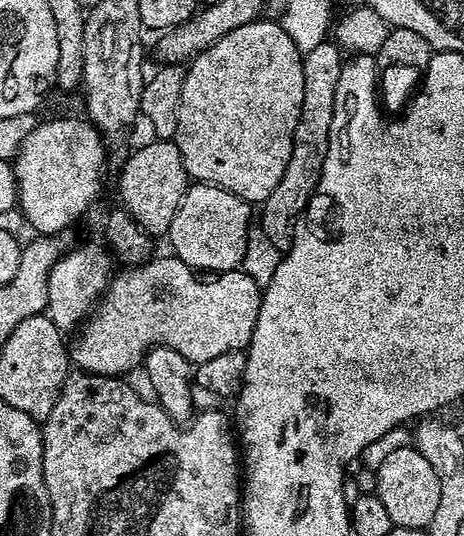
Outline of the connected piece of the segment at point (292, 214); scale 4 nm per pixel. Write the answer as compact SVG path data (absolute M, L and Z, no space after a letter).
M329 39L318 43L314 51L303 54L302 67L302 115L298 115L298 127L294 127L294 143L290 151L290 163L278 179L278 187L259 206L258 225L267 238L281 251L286 251L294 239L296 221L300 218L308 200L318 187L322 175L322 163L326 163L326 147L330 147L330 123L334 119L334 91L338 87L338 75L342 75L345 58L335 40Z

